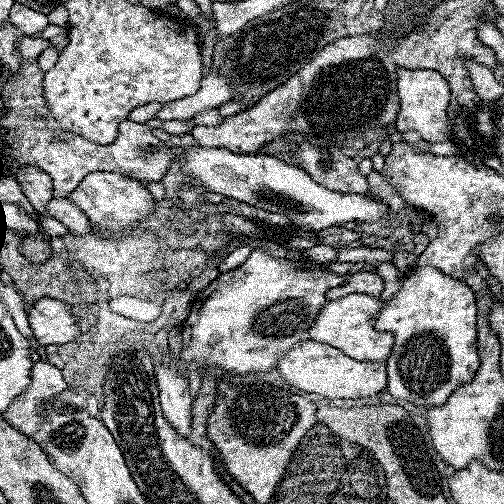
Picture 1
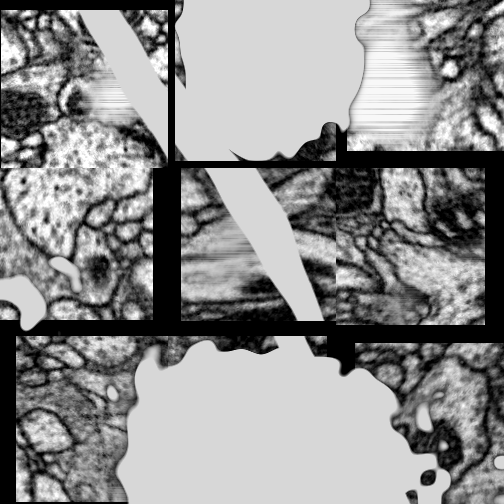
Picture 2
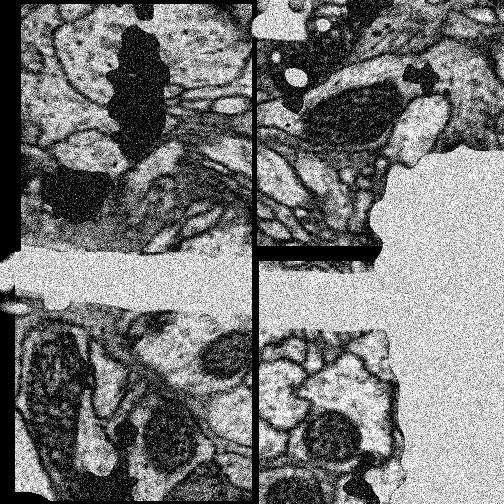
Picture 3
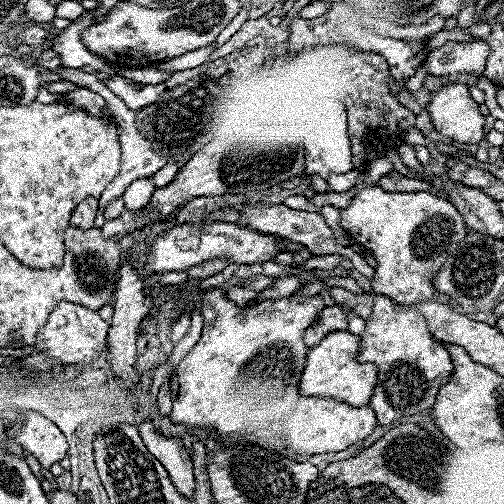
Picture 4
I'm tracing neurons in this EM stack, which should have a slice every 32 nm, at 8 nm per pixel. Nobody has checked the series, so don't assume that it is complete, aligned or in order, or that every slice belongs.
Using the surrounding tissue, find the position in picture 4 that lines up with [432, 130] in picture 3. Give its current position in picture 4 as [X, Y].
[339, 130]

